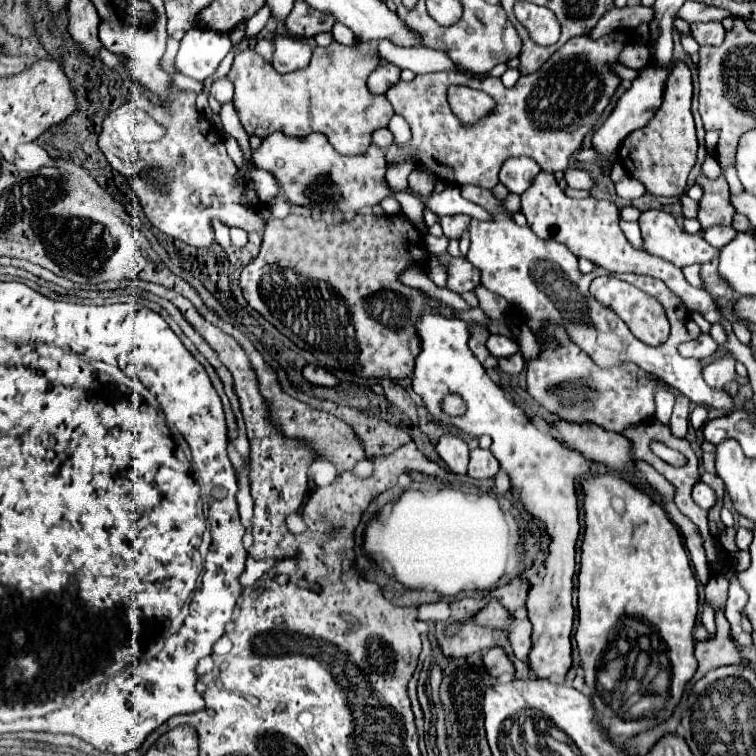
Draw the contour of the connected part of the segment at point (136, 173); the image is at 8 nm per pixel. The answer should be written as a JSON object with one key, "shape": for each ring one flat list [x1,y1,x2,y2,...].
{"shape":[[193,91,177,93,169,103,169,115,159,103,147,103,145,111,165,127,165,135,159,141,139,141,129,137,119,123,103,123,99,147,111,167,131,181,153,227,187,245,209,247,215,241,209,219,219,219,229,227,245,227,247,231,261,231,265,223,261,223,259,207,249,211,239,205,243,185,233,185,235,163,227,155,217,131,213,131,211,121,197,111,195,97]]}

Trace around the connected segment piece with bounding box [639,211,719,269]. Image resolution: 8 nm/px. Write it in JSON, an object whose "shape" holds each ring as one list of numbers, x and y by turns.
{"shape":[[643,211,639,217,639,225,641,225,641,237,643,237,643,249,649,255,657,255,661,259,665,259,667,263,673,263,675,267,683,269,687,265,693,263,707,263,711,261,715,255,719,255,719,249,711,247,701,235,689,235,687,231,677,227,677,221,665,213,665,211]]}

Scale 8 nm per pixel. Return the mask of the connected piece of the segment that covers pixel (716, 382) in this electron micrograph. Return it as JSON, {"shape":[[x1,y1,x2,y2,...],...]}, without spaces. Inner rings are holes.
{"shape":[[723,355,719,361,709,363,703,369,703,377,707,385,715,389,723,389,729,381,739,381,739,375,735,373,735,361,729,355]]}

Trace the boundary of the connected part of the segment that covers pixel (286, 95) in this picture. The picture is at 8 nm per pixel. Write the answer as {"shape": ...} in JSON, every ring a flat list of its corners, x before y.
{"shape":[[333,41,329,47,315,47,311,63,303,71,281,75,273,69,269,61,259,57,253,49,247,49,235,57,231,71,227,73,227,79,235,85,233,105,239,113,241,125,249,135,257,135,259,139,265,139,267,135,281,131,289,137,305,137,317,131,329,139,329,143,337,153,363,155,371,145,373,131,387,127,389,119,393,117,393,107,385,99,385,95,373,95,367,89,367,77,379,63,381,61,377,55,377,45,371,41,357,41,357,45,351,47]]}

